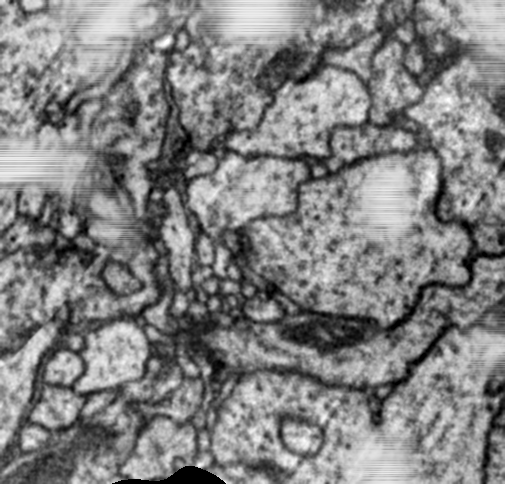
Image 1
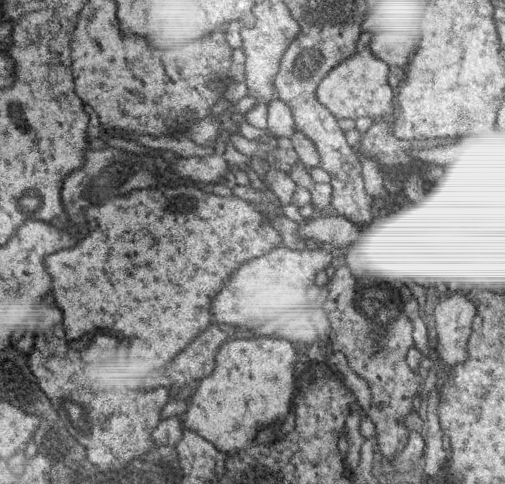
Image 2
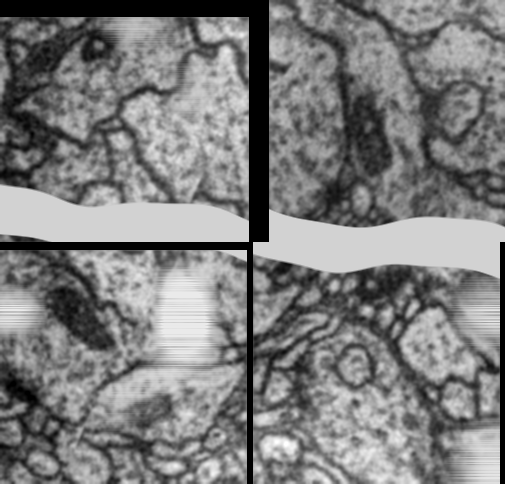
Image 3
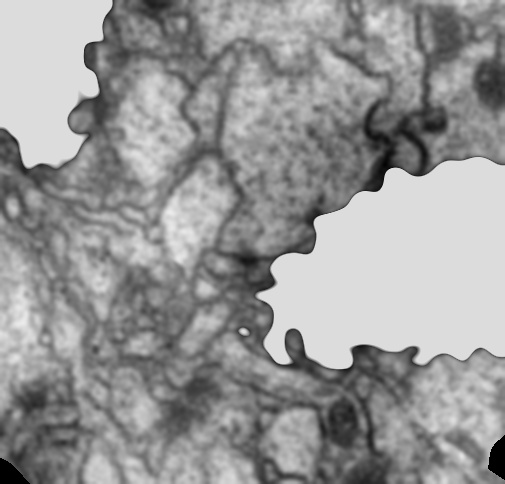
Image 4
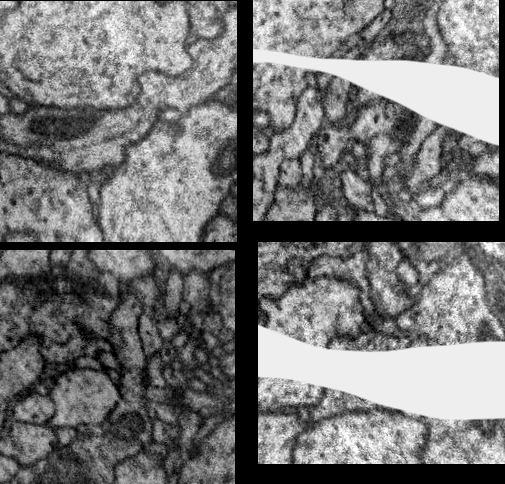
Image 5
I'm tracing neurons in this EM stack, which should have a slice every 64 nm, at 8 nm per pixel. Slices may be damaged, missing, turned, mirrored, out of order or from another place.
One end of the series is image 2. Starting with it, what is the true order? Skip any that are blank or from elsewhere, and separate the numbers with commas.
2, 4, 5, 1, 3

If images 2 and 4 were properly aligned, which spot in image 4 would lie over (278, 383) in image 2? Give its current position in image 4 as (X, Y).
(125, 141)

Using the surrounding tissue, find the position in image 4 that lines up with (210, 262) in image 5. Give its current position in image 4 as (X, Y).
(216, 244)

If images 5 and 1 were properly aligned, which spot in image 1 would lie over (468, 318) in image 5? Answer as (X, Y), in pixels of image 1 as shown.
(472, 115)

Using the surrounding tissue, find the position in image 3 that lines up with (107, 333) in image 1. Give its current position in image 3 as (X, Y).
(409, 362)

